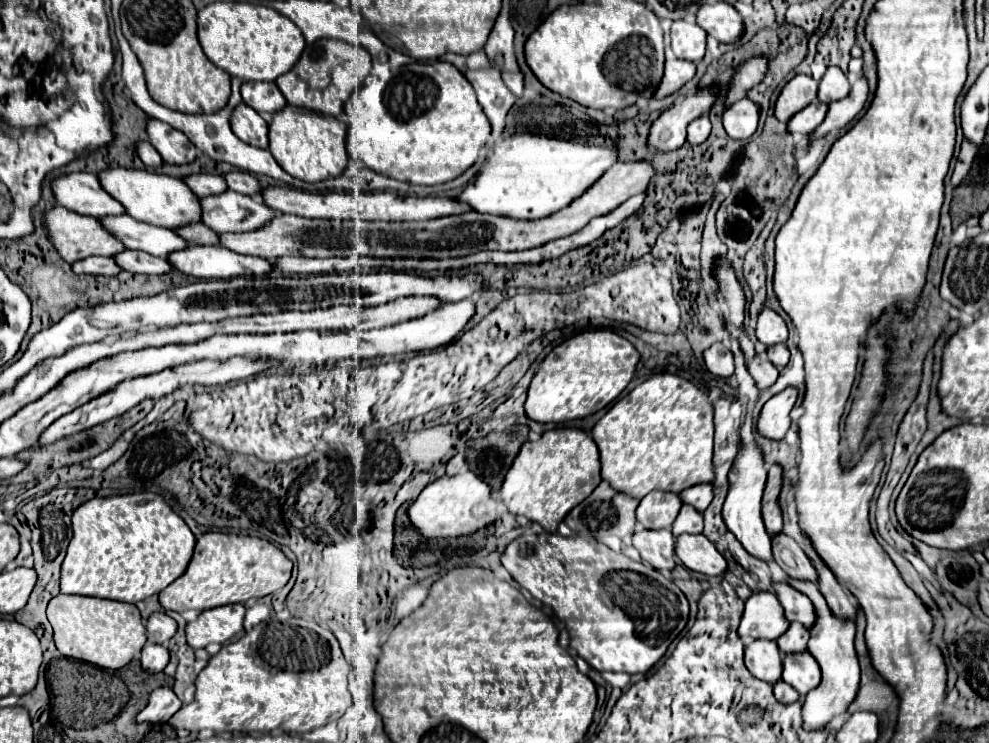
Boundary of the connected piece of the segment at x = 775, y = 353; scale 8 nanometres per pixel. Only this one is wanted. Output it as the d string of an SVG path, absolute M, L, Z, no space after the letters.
M783 343L781 345L773 345L767 351L769 351L769 359L777 365L777 369L787 365L787 361L789 361L789 349L787 349L787 345L783 345Z

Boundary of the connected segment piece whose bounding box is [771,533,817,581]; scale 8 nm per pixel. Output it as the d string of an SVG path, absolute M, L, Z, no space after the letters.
M785 533L773 535L773 559L775 563L789 575L789 577L805 577L807 581L817 581L817 573L809 561L809 557L803 553L801 545L787 537Z

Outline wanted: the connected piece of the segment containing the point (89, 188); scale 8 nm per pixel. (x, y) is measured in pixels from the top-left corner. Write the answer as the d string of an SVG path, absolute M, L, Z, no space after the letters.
M67 173L51 181L51 191L55 201L79 215L103 217L103 215L123 215L125 209L113 197L109 197L95 175L91 173Z

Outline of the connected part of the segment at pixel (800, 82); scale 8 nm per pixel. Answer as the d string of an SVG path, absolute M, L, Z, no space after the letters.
M795 75L781 91L775 103L775 117L787 123L797 111L817 99L817 81L809 75Z

